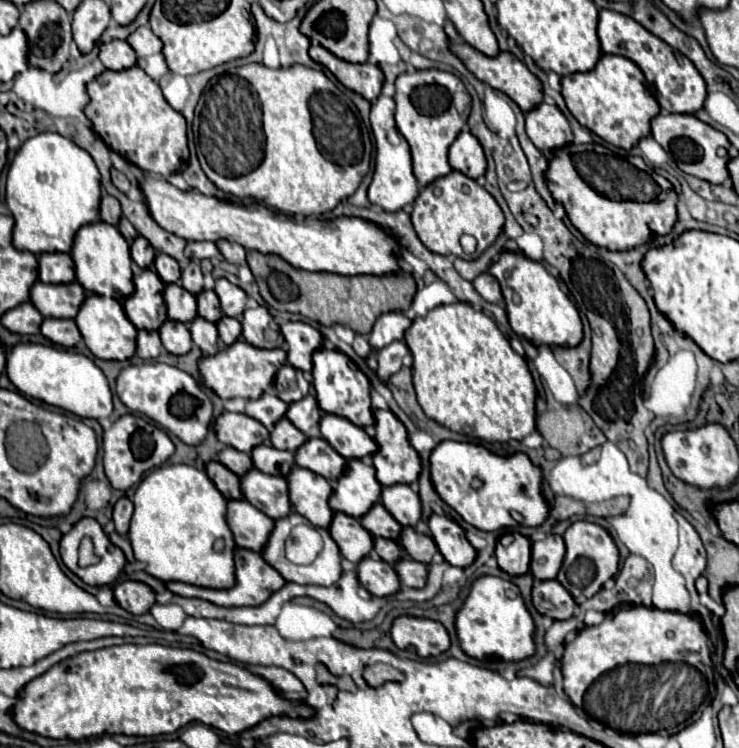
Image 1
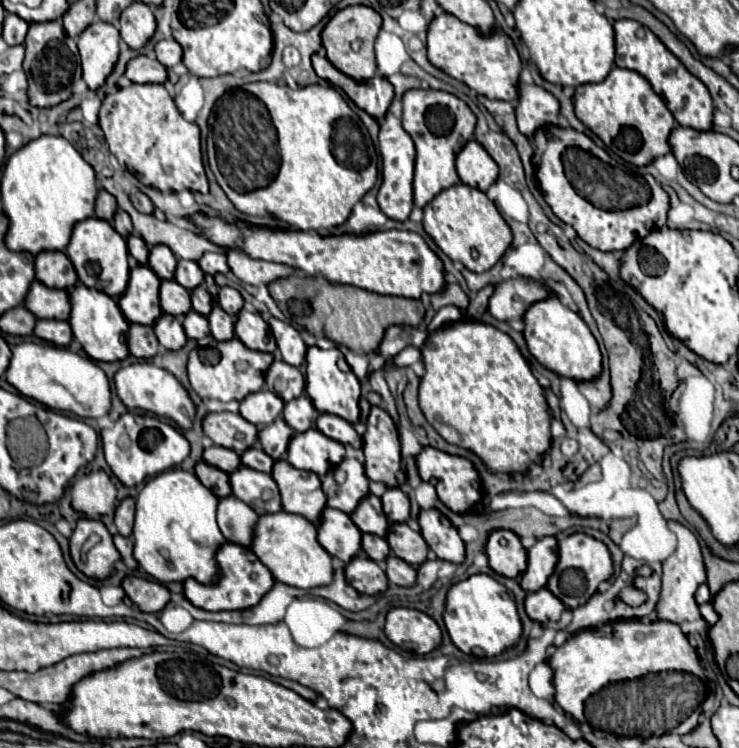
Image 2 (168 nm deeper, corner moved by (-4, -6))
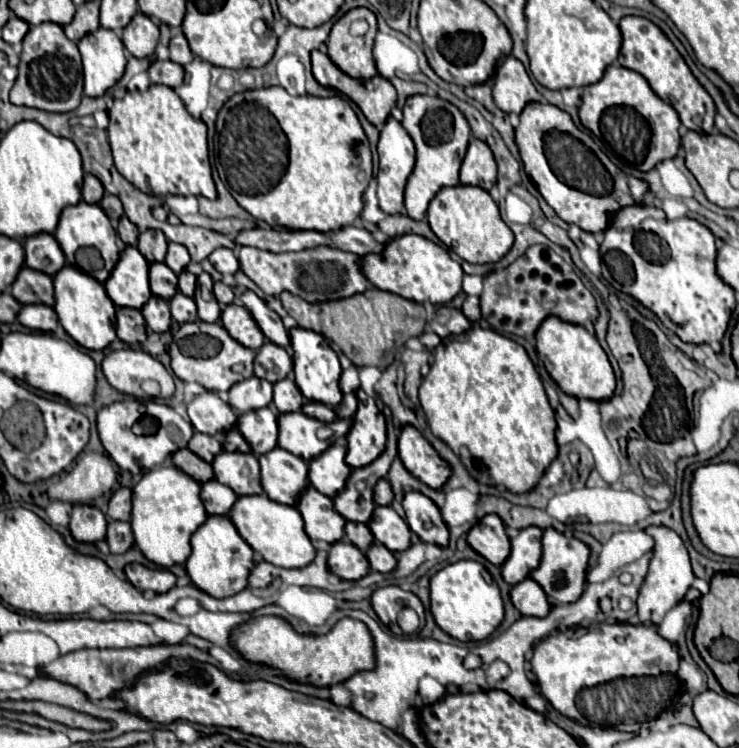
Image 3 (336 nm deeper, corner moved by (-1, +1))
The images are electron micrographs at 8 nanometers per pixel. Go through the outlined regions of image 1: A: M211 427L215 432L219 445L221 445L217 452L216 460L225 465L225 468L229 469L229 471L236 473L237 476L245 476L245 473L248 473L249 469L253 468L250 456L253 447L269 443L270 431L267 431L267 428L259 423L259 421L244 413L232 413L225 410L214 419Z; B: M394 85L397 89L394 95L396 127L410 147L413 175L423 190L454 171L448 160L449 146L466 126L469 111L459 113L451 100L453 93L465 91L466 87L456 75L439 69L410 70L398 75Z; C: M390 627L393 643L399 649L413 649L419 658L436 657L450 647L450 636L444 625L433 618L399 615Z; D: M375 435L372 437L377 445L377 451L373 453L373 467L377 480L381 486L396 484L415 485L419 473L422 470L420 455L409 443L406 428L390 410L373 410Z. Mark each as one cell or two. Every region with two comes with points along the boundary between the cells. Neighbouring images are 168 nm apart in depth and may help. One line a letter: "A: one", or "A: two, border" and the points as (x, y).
A: two, border (221, 447), (224, 445), (233, 446), (249, 454)
B: one
C: one
D: one

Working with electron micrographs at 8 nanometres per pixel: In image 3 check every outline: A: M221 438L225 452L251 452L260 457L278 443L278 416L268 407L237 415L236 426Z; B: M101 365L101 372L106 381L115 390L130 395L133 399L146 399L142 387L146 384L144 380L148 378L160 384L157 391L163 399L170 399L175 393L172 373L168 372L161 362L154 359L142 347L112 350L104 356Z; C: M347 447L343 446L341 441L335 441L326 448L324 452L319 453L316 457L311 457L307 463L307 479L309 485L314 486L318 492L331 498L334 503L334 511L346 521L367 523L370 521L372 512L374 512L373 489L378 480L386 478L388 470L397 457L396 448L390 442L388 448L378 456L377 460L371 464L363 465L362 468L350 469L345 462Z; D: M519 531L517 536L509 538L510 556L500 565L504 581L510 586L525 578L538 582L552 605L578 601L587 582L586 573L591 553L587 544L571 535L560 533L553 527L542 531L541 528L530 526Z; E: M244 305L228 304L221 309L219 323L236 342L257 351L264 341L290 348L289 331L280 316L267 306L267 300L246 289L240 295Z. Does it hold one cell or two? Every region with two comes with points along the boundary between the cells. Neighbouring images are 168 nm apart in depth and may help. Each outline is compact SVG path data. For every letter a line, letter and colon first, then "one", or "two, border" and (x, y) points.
A: two, border (236, 427), (245, 439), (251, 451)
B: one
C: two, border (351, 469), (341, 490), (331, 499)
D: two, border (543, 531), (541, 533), (541, 556), (537, 565), (529, 573), (529, 577)
E: two, border (242, 305), (254, 322), (266, 339)

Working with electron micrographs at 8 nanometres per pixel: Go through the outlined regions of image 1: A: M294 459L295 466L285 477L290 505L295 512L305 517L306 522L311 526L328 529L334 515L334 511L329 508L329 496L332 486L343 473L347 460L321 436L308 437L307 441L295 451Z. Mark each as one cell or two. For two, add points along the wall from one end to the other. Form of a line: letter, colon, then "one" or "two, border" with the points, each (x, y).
A: two, border (295, 466), (308, 468), (316, 474), (320, 474), (332, 485)

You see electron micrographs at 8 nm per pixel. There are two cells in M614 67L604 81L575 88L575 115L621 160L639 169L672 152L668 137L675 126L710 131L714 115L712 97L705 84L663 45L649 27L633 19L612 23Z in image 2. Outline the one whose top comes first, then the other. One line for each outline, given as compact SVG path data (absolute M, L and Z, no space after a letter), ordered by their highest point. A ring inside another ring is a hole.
M633 19L615 20L612 27L615 40L614 66L637 71L645 77L650 87L665 101L678 126L690 127L696 131L710 131L714 104L705 84L685 68L649 27Z
M612 67L604 81L585 83L575 88L573 95L575 115L621 160L633 163L639 169L672 152L668 137L677 126L665 101L650 87L649 81L637 71Z

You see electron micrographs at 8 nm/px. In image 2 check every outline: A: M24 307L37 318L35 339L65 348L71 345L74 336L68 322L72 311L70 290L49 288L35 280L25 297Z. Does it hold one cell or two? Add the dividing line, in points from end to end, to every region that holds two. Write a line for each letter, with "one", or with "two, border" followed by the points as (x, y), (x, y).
A: two, border (37, 320), (39, 318), (57, 318), (67, 321)

